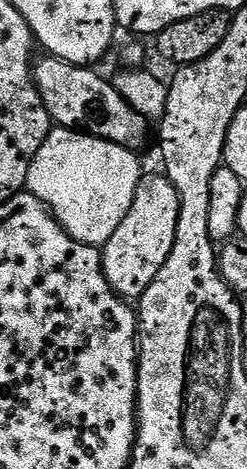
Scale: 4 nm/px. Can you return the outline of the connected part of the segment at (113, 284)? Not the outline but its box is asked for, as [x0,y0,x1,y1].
[102,175,178,299]

